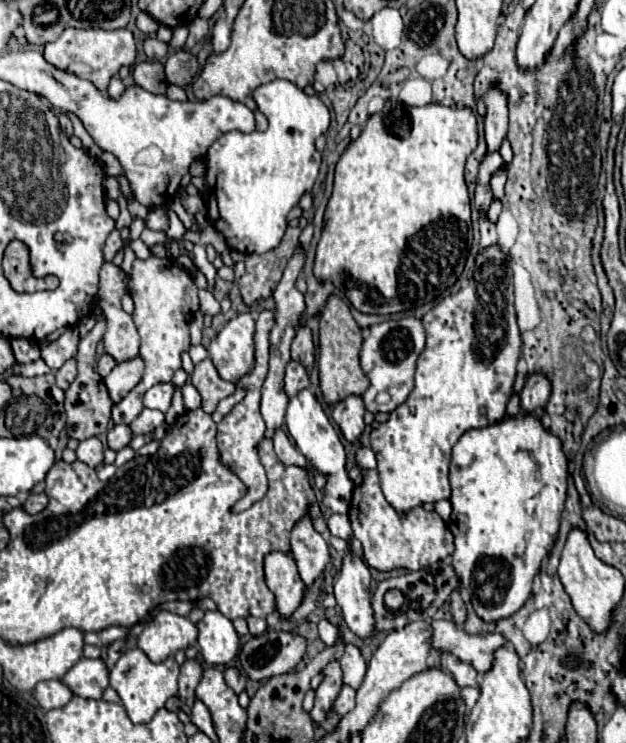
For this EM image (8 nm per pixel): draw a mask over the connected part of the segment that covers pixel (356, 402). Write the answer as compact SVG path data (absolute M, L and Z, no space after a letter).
M348 396L344 400L340 400L338 404L334 404L334 412L332 418L334 422L340 426L344 438L348 442L356 442L364 430L364 402L362 396Z

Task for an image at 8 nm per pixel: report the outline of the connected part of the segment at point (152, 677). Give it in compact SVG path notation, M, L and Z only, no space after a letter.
M126 650L116 666L110 670L110 688L114 688L122 700L122 706L126 708L130 720L134 724L148 722L156 710L160 710L168 698L178 694L178 664L174 658L166 658L160 664L150 662L150 658L138 650Z

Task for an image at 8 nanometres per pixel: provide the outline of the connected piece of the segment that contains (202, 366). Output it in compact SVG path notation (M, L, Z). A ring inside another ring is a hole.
M204 358L200 364L196 364L194 374L190 376L190 380L192 380L192 384L198 388L198 392L202 396L202 410L208 412L208 414L212 414L216 410L216 404L222 398L236 392L236 386L232 382L224 382L218 376L218 372L216 372L210 358Z

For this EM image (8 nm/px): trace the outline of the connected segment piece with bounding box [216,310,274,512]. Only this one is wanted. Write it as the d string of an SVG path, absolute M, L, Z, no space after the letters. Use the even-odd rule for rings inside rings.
M264 310L260 312L258 320L256 320L256 366L252 370L252 374L246 374L236 386L238 388L246 388L248 394L242 402L238 402L226 416L224 420L218 424L218 446L220 446L220 460L224 462L224 466L228 466L234 474L238 474L238 478L246 484L248 488L248 494L232 508L232 510L246 510L248 506L252 506L254 502L258 502L266 490L268 490L268 482L266 482L266 472L264 472L264 466L260 464L260 458L258 458L258 442L264 438L266 430L265 422L260 414L260 388L262 388L262 382L266 378L266 372L268 372L268 334L270 334L270 328L274 326L274 316L270 310Z

